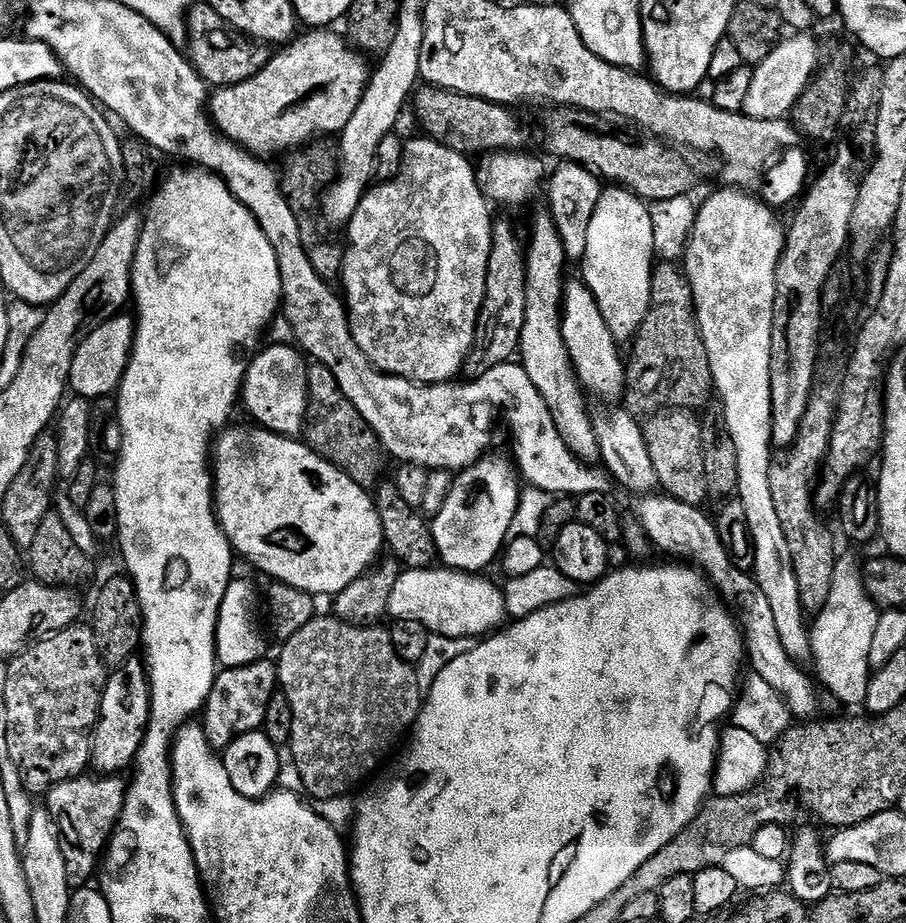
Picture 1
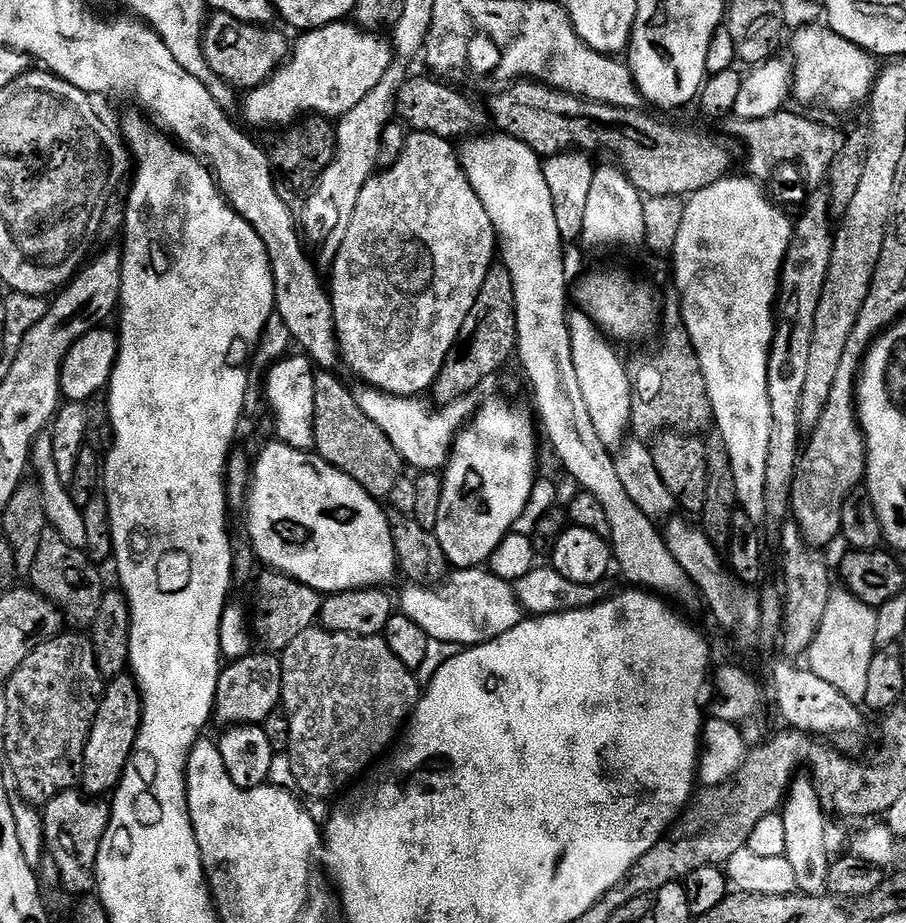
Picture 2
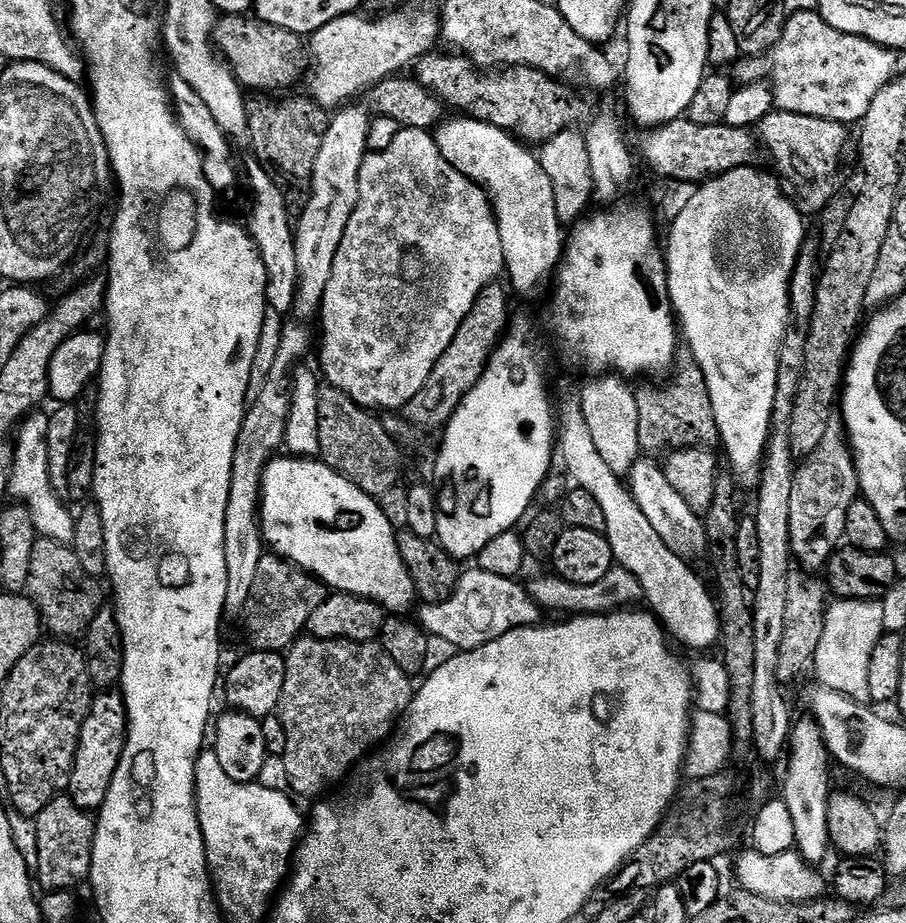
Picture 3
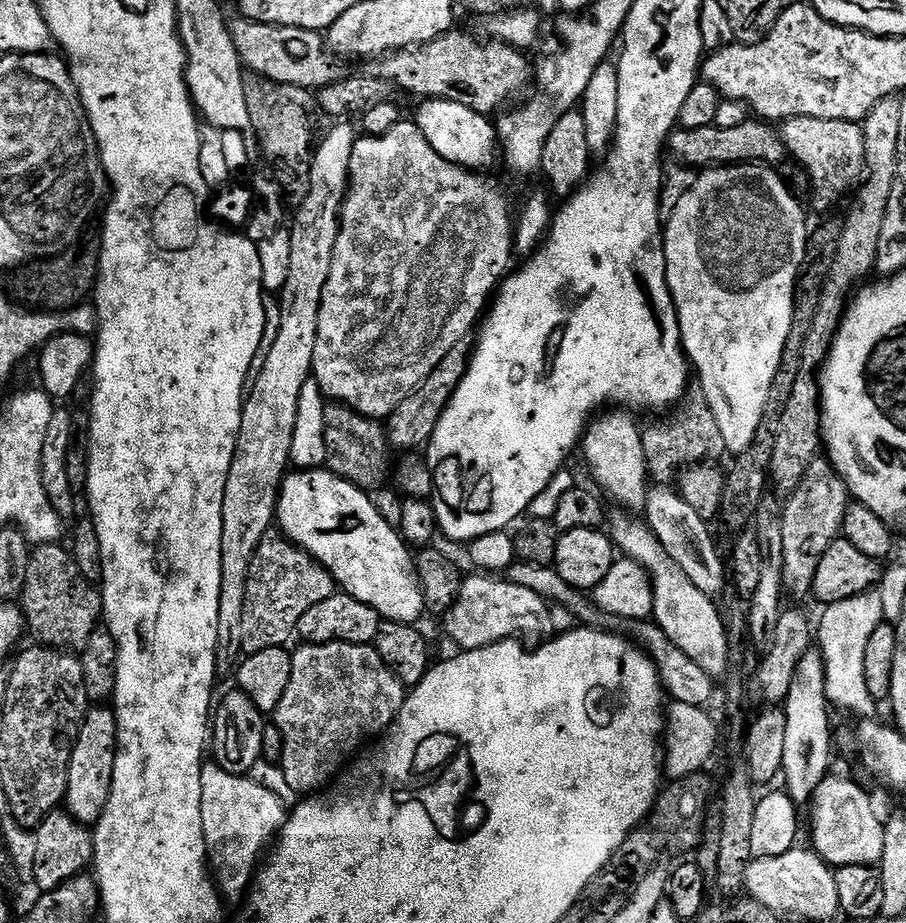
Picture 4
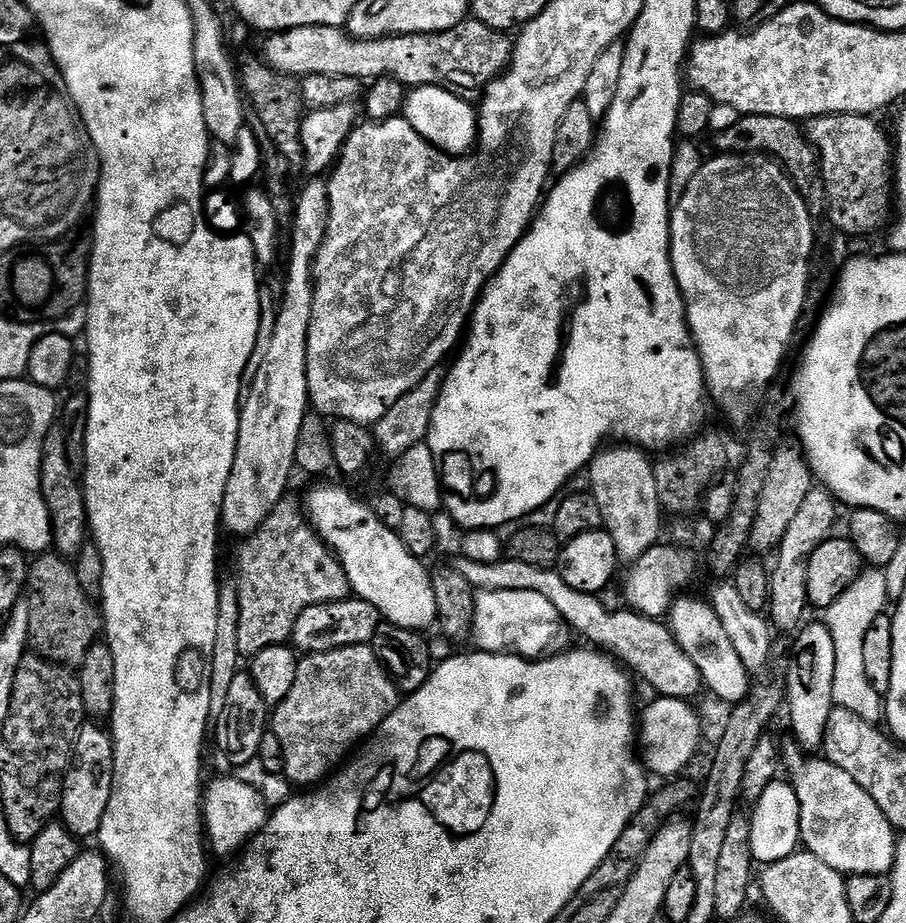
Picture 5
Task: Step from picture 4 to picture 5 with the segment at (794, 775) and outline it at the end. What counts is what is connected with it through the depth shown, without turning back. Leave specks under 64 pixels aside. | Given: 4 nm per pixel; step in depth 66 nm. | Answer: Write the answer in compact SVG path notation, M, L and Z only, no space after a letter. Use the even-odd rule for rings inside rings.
M805 623L795 633L792 644L792 665L786 683L786 713L792 723L795 743L801 749L819 749L824 742L826 722L834 707L834 638L830 638L827 623Z

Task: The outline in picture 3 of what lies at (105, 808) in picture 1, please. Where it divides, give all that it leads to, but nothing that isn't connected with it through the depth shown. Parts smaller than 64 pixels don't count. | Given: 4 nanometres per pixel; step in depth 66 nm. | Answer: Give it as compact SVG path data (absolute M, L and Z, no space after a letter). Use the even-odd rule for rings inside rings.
M61 794L54 802L50 802L50 806L46 806L46 810L34 817L34 823L38 834L38 862L34 876L39 887L41 884L45 893L76 890L76 887L83 880L85 883L92 874L97 823L93 813L74 806L68 795Z

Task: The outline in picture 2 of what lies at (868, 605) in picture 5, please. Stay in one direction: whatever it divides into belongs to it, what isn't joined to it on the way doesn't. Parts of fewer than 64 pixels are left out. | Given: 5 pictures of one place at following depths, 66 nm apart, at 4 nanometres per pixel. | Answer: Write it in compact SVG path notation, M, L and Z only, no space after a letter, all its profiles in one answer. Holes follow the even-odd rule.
M847 590L833 591L830 603L826 605L826 618L822 618L822 626L818 626L818 638L814 638L806 653L808 671L830 682L834 690L846 694L846 698L857 706L863 705L866 698L870 662L878 647L874 638L877 626L875 608L866 606L866 602L854 598Z

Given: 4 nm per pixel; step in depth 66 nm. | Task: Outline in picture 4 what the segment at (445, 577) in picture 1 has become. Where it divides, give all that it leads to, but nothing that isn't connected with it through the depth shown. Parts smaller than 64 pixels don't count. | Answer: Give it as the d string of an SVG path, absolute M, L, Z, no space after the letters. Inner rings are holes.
M474 574L463 581L457 600L443 617L448 636L460 650L478 650L499 640L544 636L552 628L552 616L548 613L549 601L526 590L526 586L511 584L506 578L492 574Z

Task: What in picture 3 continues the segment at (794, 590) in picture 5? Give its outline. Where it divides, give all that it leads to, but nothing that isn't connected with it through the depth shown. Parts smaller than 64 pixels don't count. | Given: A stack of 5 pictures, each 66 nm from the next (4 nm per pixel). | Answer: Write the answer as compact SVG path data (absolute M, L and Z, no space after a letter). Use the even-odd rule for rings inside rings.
M832 419L822 434L822 442L795 465L790 490L790 546L795 563L803 571L816 574L827 565L836 549L841 547L846 530L846 510L861 495L860 479L856 473L856 463L852 460L852 449L848 447L844 425L839 419Z

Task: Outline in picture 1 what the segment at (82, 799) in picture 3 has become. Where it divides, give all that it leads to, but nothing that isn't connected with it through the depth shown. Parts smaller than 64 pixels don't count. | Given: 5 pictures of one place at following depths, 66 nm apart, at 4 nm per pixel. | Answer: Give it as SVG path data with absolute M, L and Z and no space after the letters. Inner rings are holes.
M130 659L115 669L104 683L100 717L96 729L92 731L91 767L106 776L127 773L133 767L142 746L151 713L152 689L148 686L145 665L139 659Z

